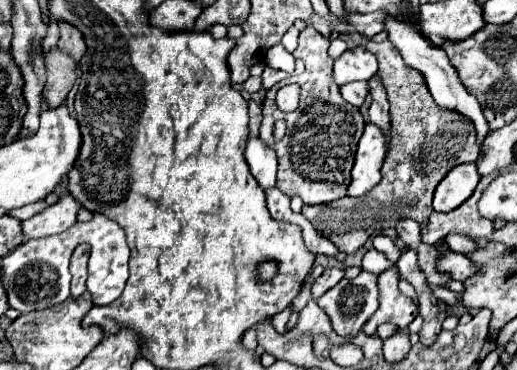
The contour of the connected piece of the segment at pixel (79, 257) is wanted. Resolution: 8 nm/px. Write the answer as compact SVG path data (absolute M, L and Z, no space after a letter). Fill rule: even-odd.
M81 243L73 251L69 265L71 275L73 275L73 281L71 281L71 295L73 297L79 297L81 291L86 290L85 283L88 278L88 259L89 245L87 243Z

